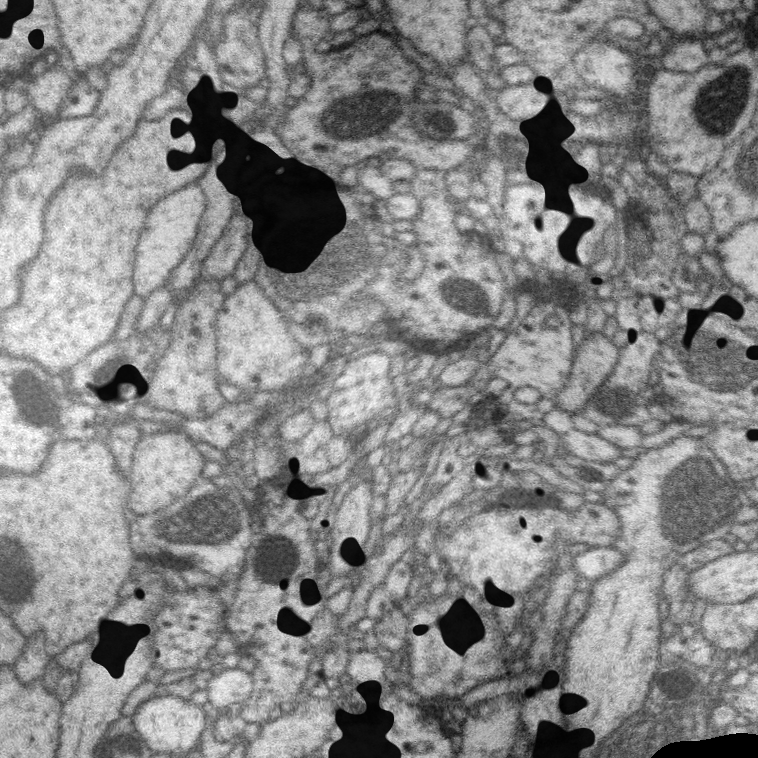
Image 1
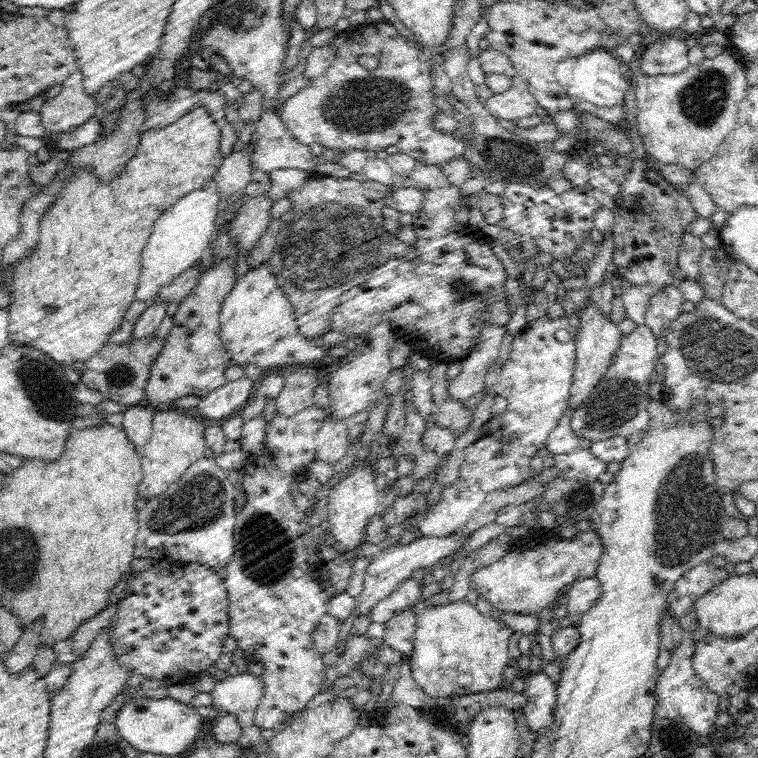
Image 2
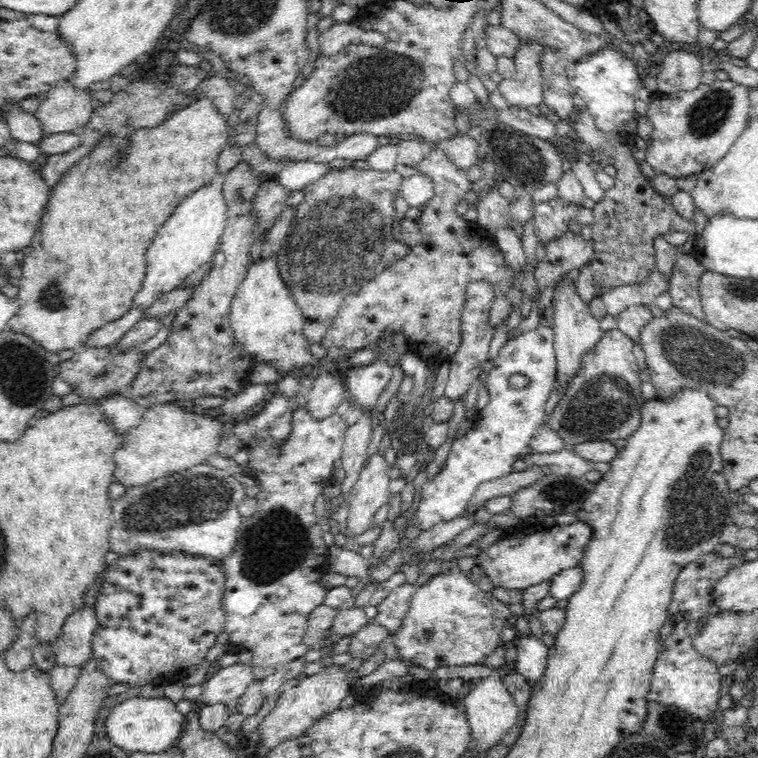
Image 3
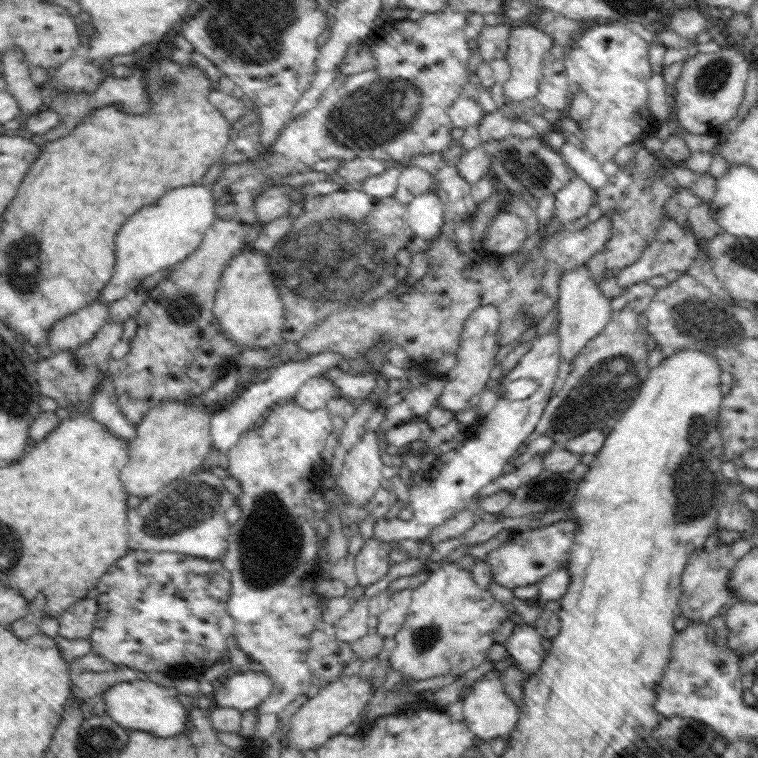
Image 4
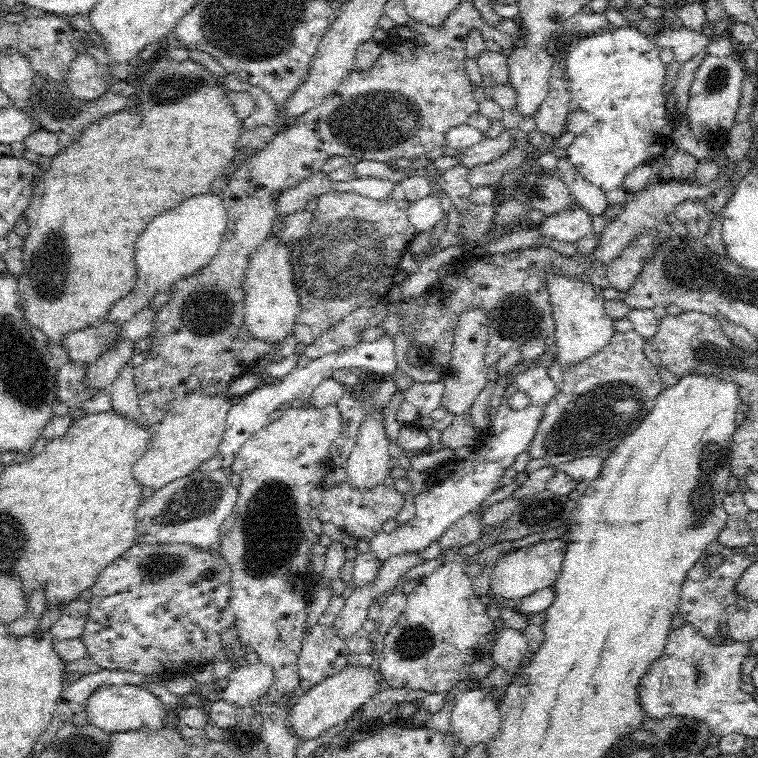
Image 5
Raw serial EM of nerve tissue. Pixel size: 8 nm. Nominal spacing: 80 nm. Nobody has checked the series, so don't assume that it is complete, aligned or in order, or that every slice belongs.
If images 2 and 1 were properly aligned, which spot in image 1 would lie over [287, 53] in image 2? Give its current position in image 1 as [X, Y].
[273, 70]

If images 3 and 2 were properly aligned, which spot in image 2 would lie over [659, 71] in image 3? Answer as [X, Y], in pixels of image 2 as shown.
[650, 53]

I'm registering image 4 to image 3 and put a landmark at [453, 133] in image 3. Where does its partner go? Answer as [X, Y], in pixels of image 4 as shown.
[456, 152]

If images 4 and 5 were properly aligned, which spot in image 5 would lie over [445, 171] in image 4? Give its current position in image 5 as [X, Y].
[444, 181]

